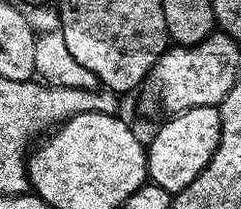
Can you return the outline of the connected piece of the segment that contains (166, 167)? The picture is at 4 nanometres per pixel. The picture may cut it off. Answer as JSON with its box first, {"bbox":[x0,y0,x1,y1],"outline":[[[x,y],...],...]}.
{"bbox":[145,106,221,193],"outline":[[[199,106],[186,112],[179,112],[168,117],[164,125],[158,127],[155,138],[147,145],[145,166],[150,181],[163,190],[178,193],[191,186],[195,178],[211,162],[215,150],[219,146],[219,134],[221,133],[220,107]]]}

